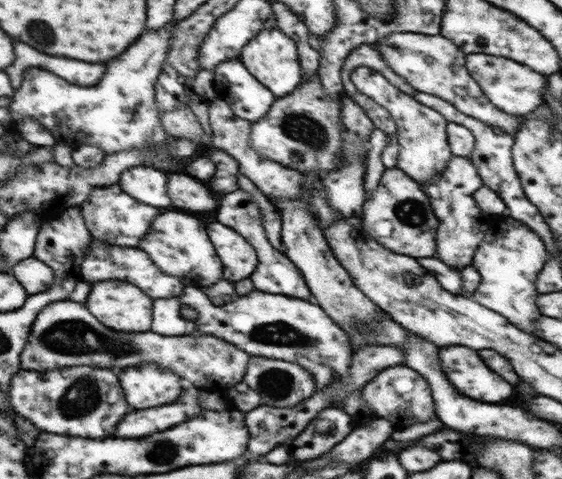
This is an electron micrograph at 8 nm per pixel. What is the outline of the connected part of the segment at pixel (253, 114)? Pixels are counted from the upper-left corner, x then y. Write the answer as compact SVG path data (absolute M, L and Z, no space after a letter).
M239 58L217 63L213 74L217 96L228 102L239 118L257 122L269 112L277 99L245 68Z

